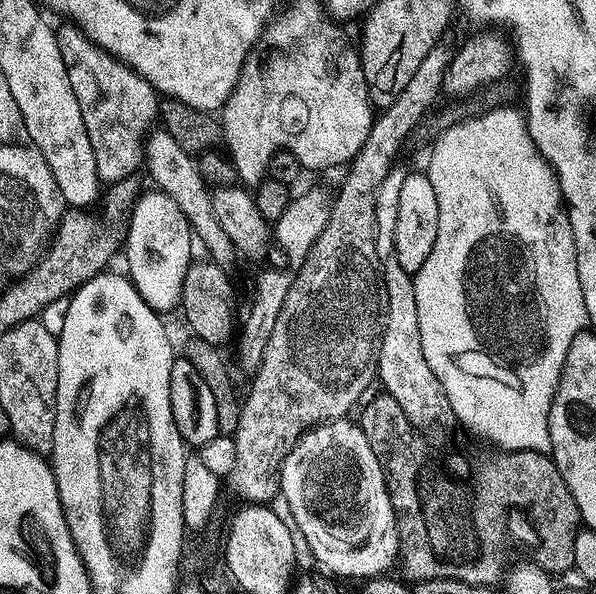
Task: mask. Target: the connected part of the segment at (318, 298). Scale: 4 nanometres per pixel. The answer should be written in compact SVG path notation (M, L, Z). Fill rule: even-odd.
M440 43L436 50L426 54L422 65L403 90L395 93L392 105L372 121L372 129L358 154L347 165L348 173L340 184L340 193L330 204L328 221L318 234L314 246L299 261L300 269L292 276L290 290L282 302L278 322L270 330L270 342L262 354L262 366L251 377L252 385L248 396L243 397L235 434L238 446L238 462L226 477L226 484L238 499L252 506L267 505L280 494L280 468L284 459L292 452L292 447L305 432L311 432L319 424L330 420L343 420L352 407L360 404L362 392L377 383L380 371L380 351L384 327L388 321L388 287L384 281L384 261L378 254L376 245L376 188L386 178L386 174L397 163L396 155L404 144L404 139L420 124L420 119L440 98L445 71L454 54L453 49Z

